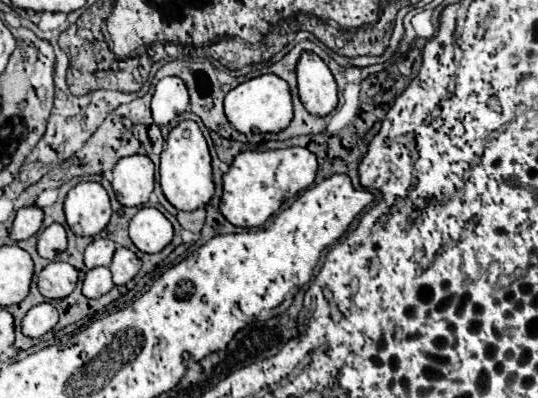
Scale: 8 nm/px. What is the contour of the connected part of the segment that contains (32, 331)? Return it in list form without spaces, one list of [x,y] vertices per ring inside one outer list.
[[[37,304],[33,306],[21,322],[21,332],[29,338],[41,338],[57,324],[57,310],[51,304]]]

